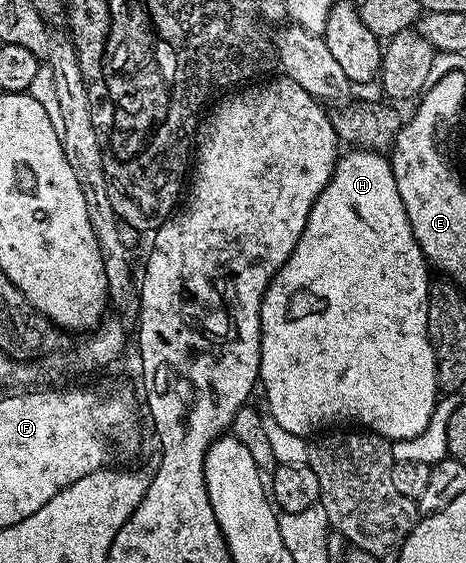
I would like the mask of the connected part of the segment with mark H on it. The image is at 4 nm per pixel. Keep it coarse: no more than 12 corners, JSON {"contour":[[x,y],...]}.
{"contour":[[343,153],[258,307],[287,432],[420,436],[432,274]]}

